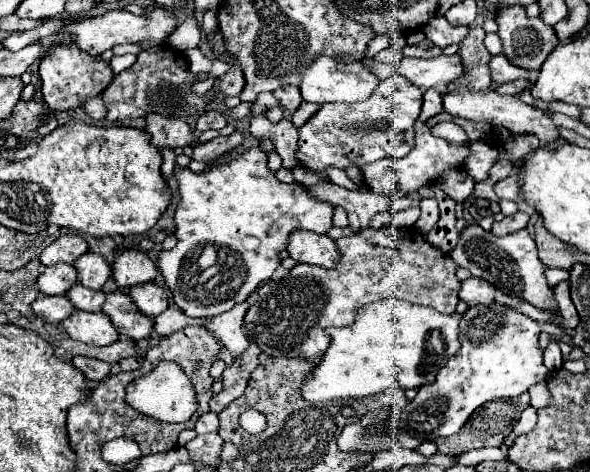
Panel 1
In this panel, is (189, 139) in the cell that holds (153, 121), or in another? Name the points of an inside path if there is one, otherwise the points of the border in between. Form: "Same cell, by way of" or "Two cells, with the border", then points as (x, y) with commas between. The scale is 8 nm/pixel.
Same cell, by way of (169, 124)

